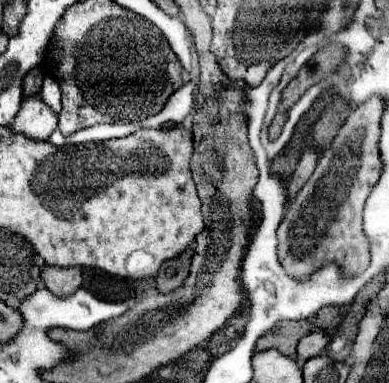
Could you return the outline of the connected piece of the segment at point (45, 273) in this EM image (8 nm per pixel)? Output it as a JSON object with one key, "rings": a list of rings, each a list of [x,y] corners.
{"rings":[[[44,267],[42,269],[42,281],[48,291],[54,291],[56,295],[70,295],[72,291],[78,291],[82,285],[82,271],[76,267]]]}

